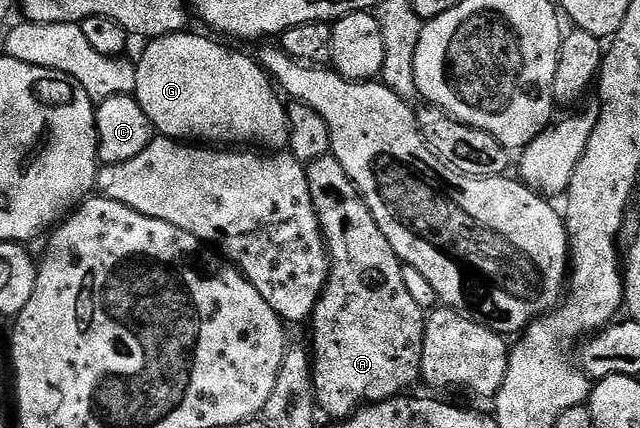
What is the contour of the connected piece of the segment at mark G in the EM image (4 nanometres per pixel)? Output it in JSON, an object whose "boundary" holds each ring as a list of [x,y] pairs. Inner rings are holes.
{"boundary":[[[190,31],[176,36],[157,36],[135,64],[135,100],[148,115],[160,137],[180,142],[202,142],[207,146],[254,146],[259,150],[283,150],[289,145],[288,105],[279,101],[280,93],[270,76],[243,52],[218,44],[210,35],[191,36]]]}

